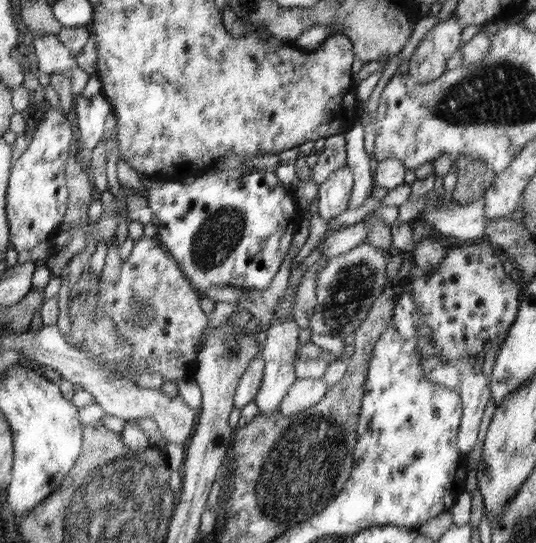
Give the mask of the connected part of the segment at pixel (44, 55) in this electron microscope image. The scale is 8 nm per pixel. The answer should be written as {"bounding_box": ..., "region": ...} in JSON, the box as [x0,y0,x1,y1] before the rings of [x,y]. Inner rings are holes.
{"bounding_box":[31,35,89,96],"region":[[[31,35],[33,41],[32,54],[37,57],[35,68],[46,74],[66,73],[72,79],[74,96],[80,96],[88,82],[89,75],[76,65],[76,56],[60,42],[57,35]]]}

